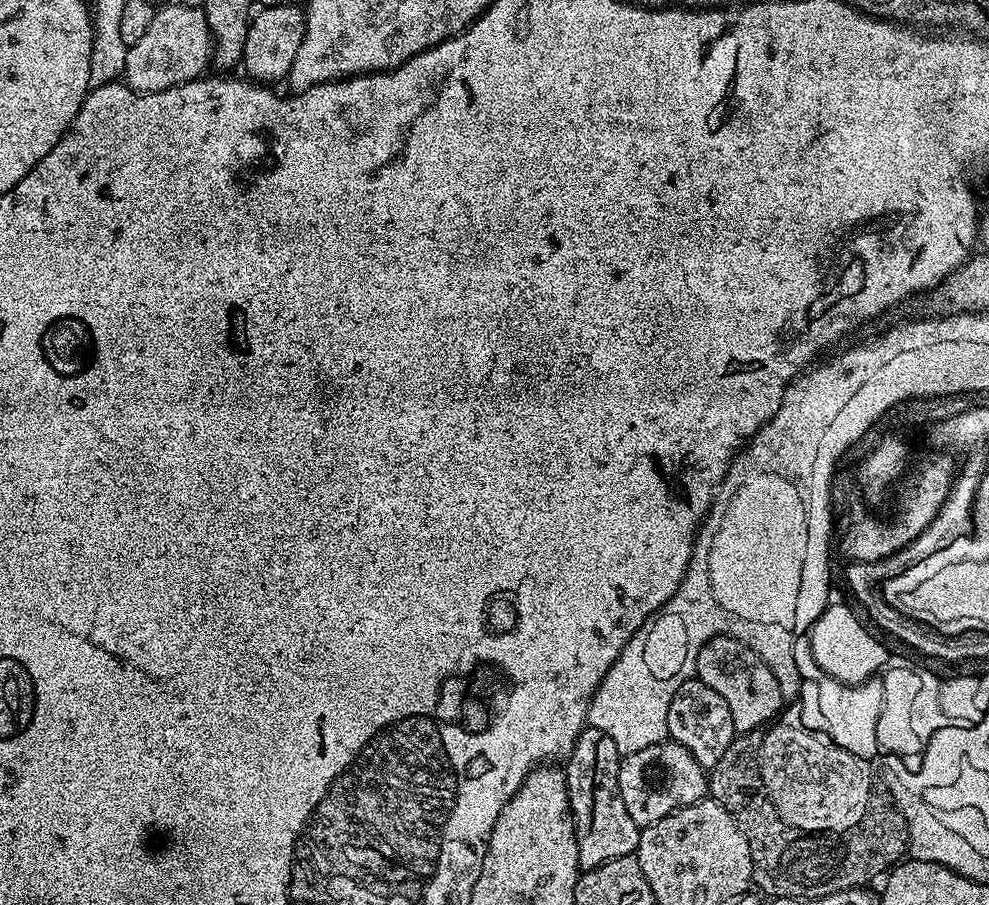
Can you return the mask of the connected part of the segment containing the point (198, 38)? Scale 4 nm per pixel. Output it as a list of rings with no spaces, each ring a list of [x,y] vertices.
[[[172,2],[163,8],[157,7],[154,14],[154,22],[150,22],[143,38],[138,38],[138,42],[128,45],[126,54],[126,70],[123,79],[128,87],[133,88],[136,92],[161,92],[170,90],[179,84],[185,84],[191,80],[199,80],[205,75],[209,67],[212,56],[212,35],[208,29],[208,23],[204,17],[203,8],[191,8],[182,6],[178,2]]]

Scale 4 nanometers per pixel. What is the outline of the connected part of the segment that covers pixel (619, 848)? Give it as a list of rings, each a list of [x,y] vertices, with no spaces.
[[[591,726],[583,728],[572,753],[566,757],[564,777],[568,783],[568,801],[576,826],[581,869],[597,868],[614,858],[633,855],[640,841],[641,825],[630,818],[618,786],[621,759],[622,754],[614,738]]]

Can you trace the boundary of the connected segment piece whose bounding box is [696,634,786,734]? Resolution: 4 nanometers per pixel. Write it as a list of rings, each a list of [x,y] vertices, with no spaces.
[[[717,634],[702,646],[696,659],[696,676],[706,682],[710,690],[726,698],[726,706],[730,706],[730,716],[734,718],[734,726],[740,734],[763,728],[775,721],[779,717],[776,715],[780,707],[786,704],[782,690],[778,690],[778,678],[774,678],[770,666],[766,666],[766,662],[762,662],[754,650],[727,634]]]

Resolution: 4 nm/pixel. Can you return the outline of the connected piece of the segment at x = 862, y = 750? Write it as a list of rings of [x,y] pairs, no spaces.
[[[816,674],[810,684],[816,687],[816,708],[824,719],[823,727],[832,741],[842,750],[850,750],[863,760],[872,760],[878,752],[878,730],[880,729],[880,710],[882,707],[882,687],[879,679],[873,678],[858,684],[842,684],[832,676]]]

